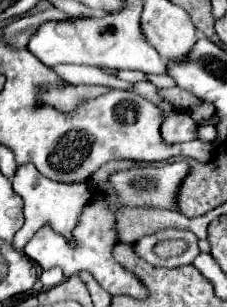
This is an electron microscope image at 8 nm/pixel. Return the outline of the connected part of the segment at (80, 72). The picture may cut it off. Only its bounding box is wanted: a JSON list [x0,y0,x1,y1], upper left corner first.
[52,66,133,90]

